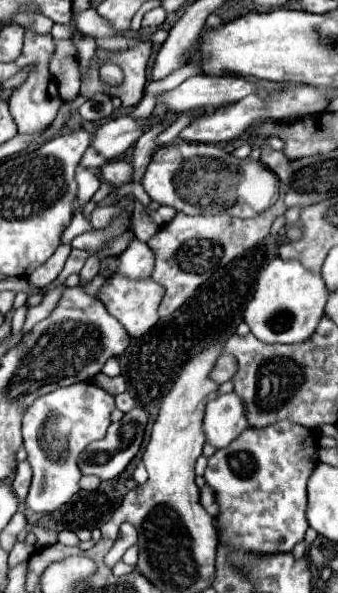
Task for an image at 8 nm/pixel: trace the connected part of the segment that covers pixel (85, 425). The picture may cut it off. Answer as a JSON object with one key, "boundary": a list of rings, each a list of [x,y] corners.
{"boundary":[[[76,383],[70,387],[62,387],[58,391],[52,391],[48,395],[38,397],[22,419],[22,437],[24,437],[24,449],[28,451],[28,463],[34,471],[30,493],[26,497],[26,505],[36,513],[54,513],[62,505],[66,505],[78,491],[80,491],[80,469],[78,469],[78,455],[90,445],[92,441],[98,441],[106,435],[106,429],[110,425],[110,413],[114,411],[114,397],[106,393],[104,389],[92,385],[92,383]]]}

